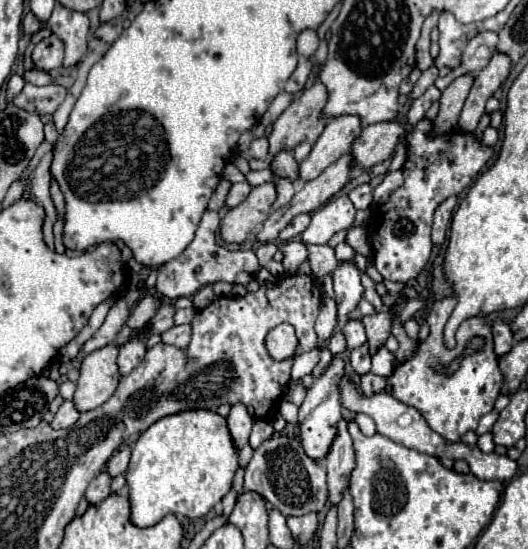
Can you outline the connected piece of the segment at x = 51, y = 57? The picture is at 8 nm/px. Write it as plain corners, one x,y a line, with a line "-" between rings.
50,34
48,38
40,40
34,50
32,50
32,62
34,68
50,72
54,68
62,66
62,58
64,58
64,44
56,34

